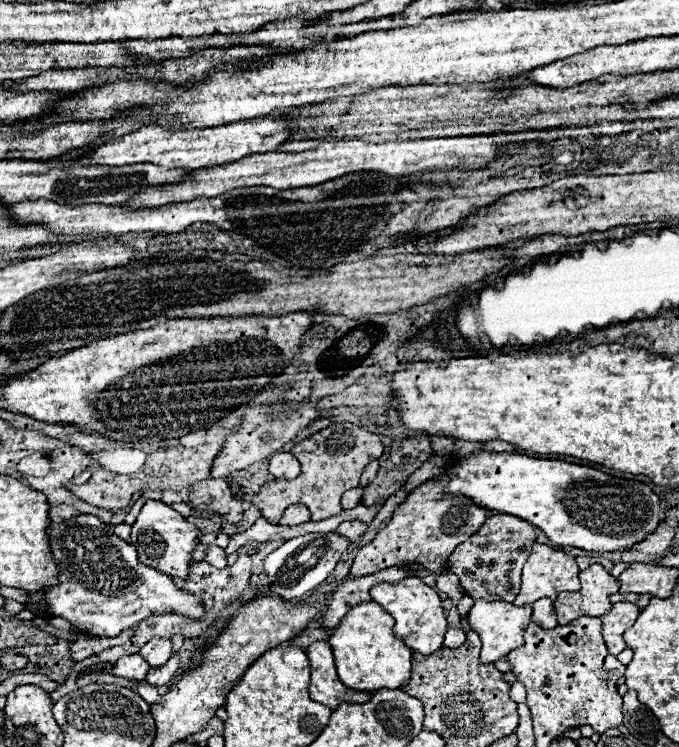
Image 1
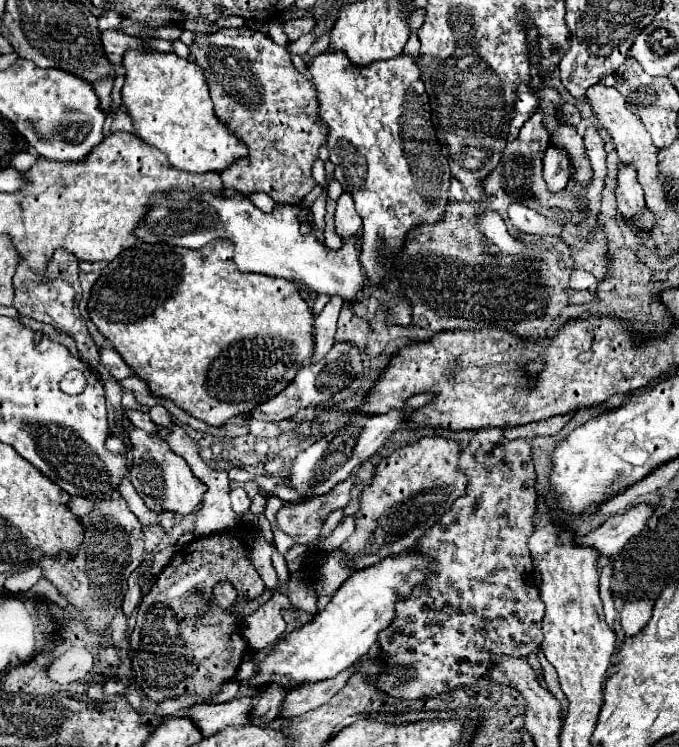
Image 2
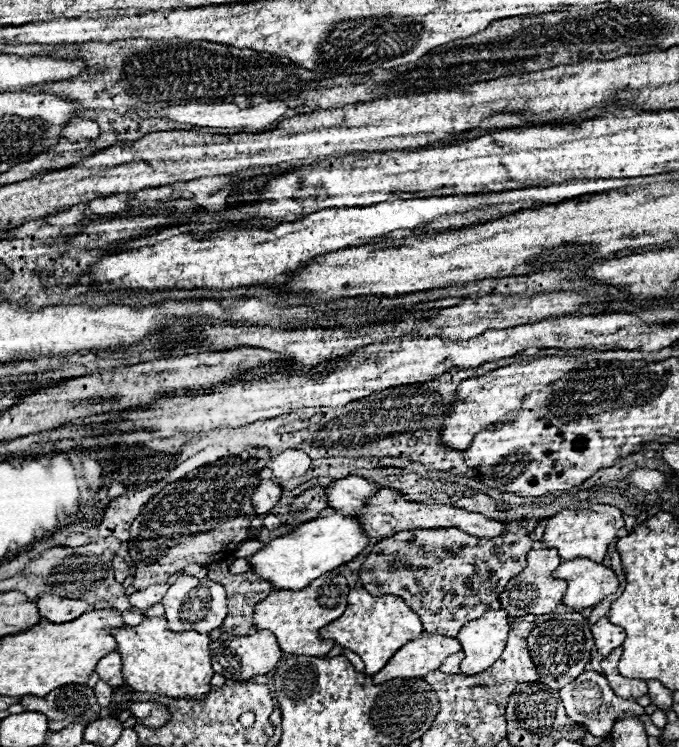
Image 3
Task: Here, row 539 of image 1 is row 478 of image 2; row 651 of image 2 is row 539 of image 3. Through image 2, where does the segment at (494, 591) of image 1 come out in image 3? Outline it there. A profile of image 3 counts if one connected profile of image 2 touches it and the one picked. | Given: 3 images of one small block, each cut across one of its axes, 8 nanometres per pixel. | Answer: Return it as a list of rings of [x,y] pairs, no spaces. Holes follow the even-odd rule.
[[[502,522],[502,526],[504,534],[496,538],[476,538],[458,528],[412,528],[382,538],[366,556],[360,568],[362,586],[374,596],[400,596],[422,618],[426,632],[454,638],[466,622],[480,618],[490,608],[490,604],[498,600],[500,592],[504,592],[512,576],[526,568],[526,554],[536,544],[534,534],[528,532],[520,522]]]

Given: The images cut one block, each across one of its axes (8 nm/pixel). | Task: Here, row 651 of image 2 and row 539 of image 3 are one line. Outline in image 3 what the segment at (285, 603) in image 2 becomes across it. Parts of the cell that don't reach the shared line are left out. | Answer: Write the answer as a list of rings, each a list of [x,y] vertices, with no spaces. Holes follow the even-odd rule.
[[[256,538],[246,540],[246,542],[242,542],[242,544],[238,546],[238,550],[236,550],[236,558],[248,558],[248,556],[254,556],[256,550],[260,550],[262,546],[264,546],[262,540],[256,540]]]

